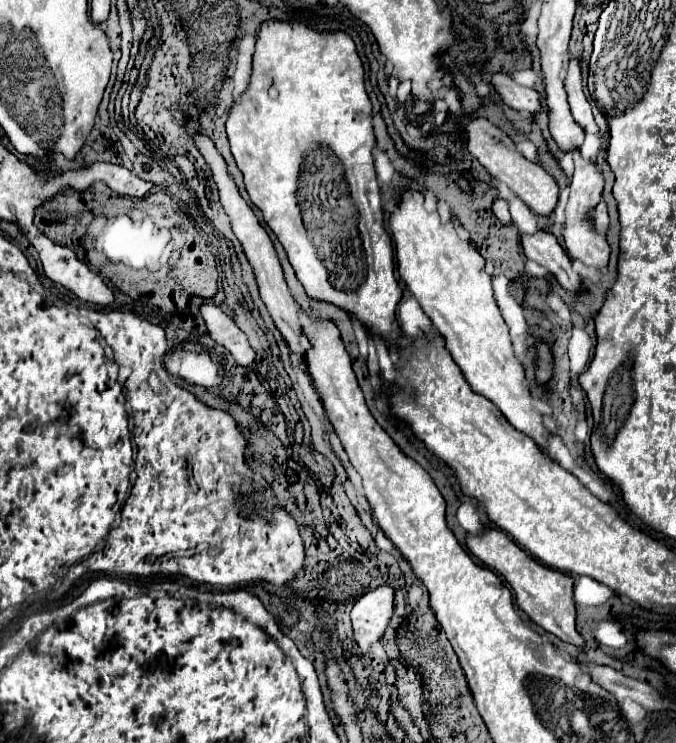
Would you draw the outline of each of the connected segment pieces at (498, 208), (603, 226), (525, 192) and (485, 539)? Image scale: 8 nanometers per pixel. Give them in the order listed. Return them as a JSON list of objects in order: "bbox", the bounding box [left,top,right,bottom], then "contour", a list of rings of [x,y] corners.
[{"bbox":[493,200,511,224],"contour":[[[495,200],[495,204],[493,204],[493,214],[495,214],[503,224],[509,224],[509,222],[511,222],[511,216],[509,216],[509,204],[507,204],[507,200]]]},{"bbox":[591,202,609,234],"contour":[[[599,202],[599,204],[595,206],[595,210],[591,210],[591,220],[593,220],[595,230],[599,230],[599,232],[603,232],[603,234],[609,230],[609,214],[607,214],[605,202]]]},{"bbox":[465,118,559,216],"contour":[[[469,118],[467,126],[465,126],[465,134],[467,134],[467,142],[469,142],[469,152],[487,168],[487,172],[491,176],[495,176],[497,180],[507,184],[535,214],[549,216],[555,210],[557,200],[559,200],[559,186],[557,186],[555,178],[551,174],[547,174],[539,164],[521,156],[521,152],[517,152],[515,144],[513,144],[513,140],[503,130],[499,130],[485,118]]]},{"bbox":[467,530,585,648],"contour":[[[485,530],[479,536],[467,534],[469,550],[491,570],[505,578],[509,588],[515,594],[515,604],[543,630],[555,634],[563,642],[583,648],[585,640],[577,632],[577,610],[573,600],[573,578],[555,568],[543,566],[539,560],[529,556],[523,548],[519,548],[505,532],[501,530]]]}]

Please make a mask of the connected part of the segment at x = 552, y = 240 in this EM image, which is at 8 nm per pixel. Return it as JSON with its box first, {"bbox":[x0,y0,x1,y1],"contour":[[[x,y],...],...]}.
{"bbox":[521,230,583,294],"contour":[[[539,230],[537,234],[523,234],[521,244],[525,250],[525,256],[543,268],[549,270],[549,274],[571,294],[577,294],[583,290],[581,276],[571,268],[571,258],[567,252],[559,246],[557,238],[553,234],[545,234]]]}

